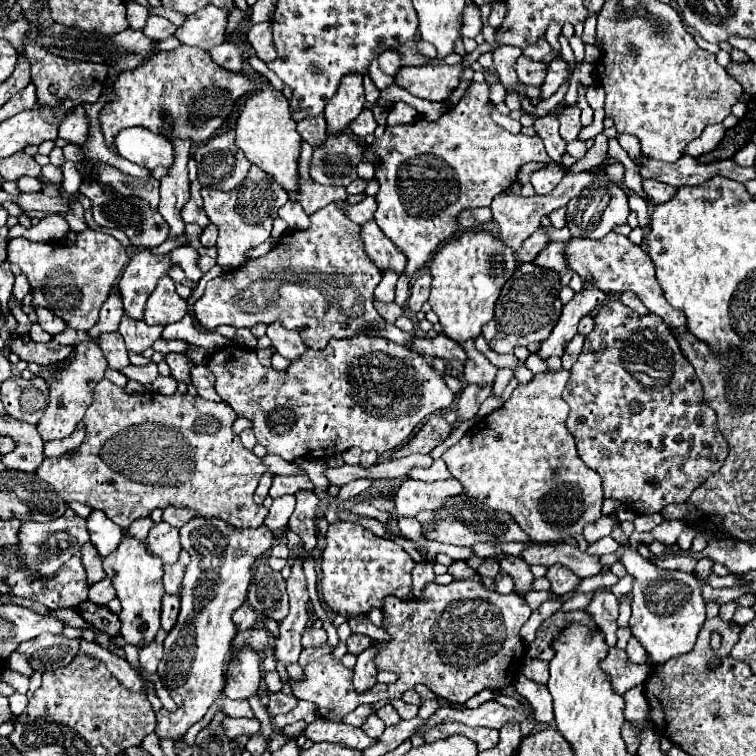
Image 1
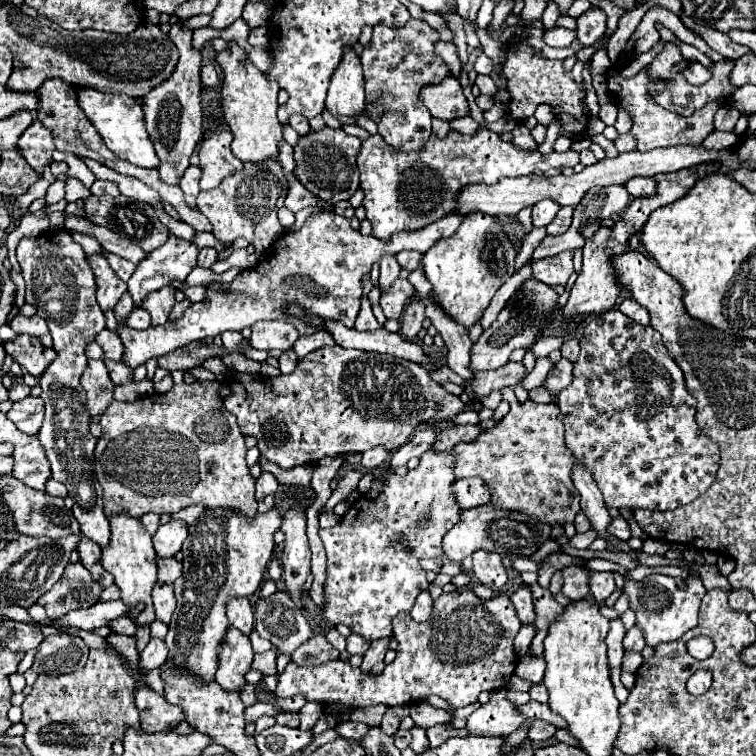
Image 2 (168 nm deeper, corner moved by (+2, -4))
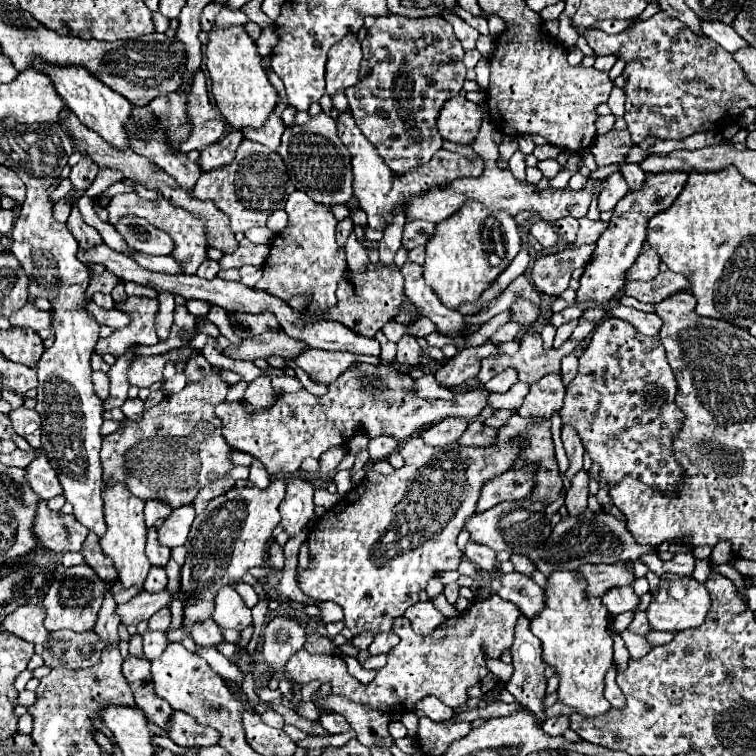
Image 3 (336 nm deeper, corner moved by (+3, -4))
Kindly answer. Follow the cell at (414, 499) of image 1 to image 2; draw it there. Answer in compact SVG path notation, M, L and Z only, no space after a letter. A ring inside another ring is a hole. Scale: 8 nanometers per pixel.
M481 477L457 479L455 481L455 495L459 497L459 507L473 509L491 501L491 489L485 485Z

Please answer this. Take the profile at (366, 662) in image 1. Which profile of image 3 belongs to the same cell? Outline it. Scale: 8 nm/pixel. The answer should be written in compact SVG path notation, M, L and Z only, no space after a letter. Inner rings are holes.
M392 631L390 633L378 633L374 637L374 641L372 641L372 645L368 647L368 653L370 653L370 657L380 655L384 649L392 649L398 641L400 641L400 637L396 633L392 633Z

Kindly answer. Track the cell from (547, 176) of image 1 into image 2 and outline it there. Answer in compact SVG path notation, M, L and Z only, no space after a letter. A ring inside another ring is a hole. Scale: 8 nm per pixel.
M551 199L541 201L533 207L533 227L547 227L553 219L555 219L557 211L555 211L555 203L551 203Z

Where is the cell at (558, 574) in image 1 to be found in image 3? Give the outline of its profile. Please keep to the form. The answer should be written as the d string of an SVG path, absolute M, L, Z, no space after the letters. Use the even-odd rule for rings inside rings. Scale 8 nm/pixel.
M616 563L616 565L586 565L586 567L578 567L578 577L586 579L588 587L586 593L600 597L602 593L606 593L612 587L622 587L622 585L632 585L634 575L632 569Z

